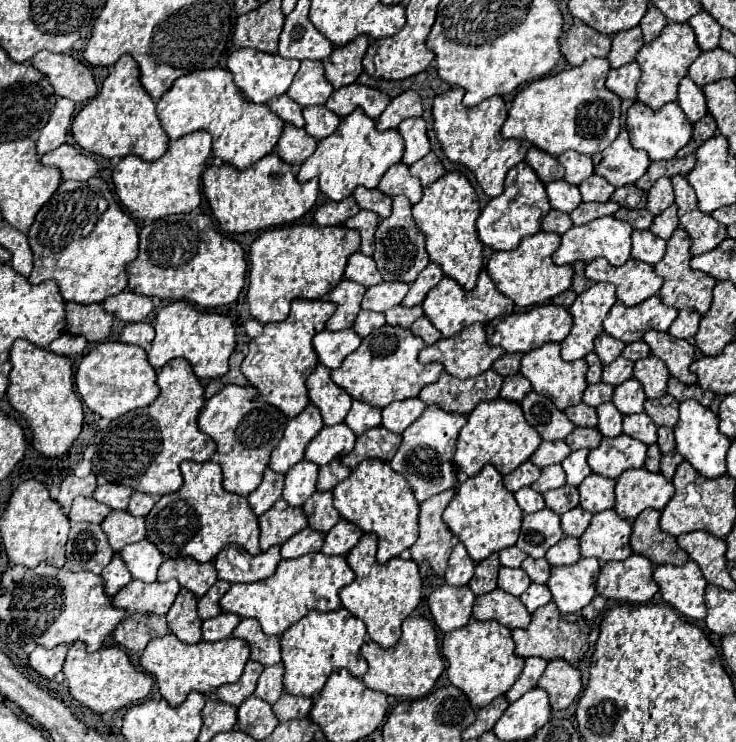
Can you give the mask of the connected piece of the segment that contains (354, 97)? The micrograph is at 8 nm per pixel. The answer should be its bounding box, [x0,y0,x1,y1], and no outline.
[326,83,390,119]

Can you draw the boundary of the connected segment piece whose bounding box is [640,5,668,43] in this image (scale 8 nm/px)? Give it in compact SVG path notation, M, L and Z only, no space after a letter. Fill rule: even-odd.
M650 5L648 11L646 11L646 15L640 21L640 29L642 29L642 35L644 35L644 43L650 43L652 39L656 39L666 23L668 21L664 19L664 15L654 5Z

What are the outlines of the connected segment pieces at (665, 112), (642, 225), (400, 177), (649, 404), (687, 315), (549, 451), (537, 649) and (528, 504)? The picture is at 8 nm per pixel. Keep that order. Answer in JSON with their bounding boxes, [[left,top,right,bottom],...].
[[626,101,692,161],[614,207,654,229],[378,163,422,203],[644,393,678,427],[668,311,700,339],[530,441,570,469],[512,603,584,663],[514,487,546,513]]

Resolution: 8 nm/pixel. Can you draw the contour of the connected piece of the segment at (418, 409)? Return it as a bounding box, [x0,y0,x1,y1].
[382,397,426,433]

